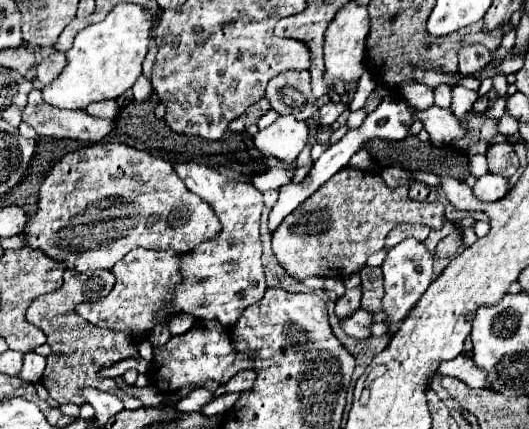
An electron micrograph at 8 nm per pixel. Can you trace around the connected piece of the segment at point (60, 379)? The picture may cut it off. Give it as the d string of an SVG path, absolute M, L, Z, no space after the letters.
M92 270L92 272L86 272L86 274L64 272L64 286L60 288L60 292L52 292L52 294L44 294L44 296L36 298L26 312L28 322L32 322L40 330L44 330L48 344L52 346L52 354L46 358L48 364L46 364L46 370L44 370L44 376L42 376L42 386L48 390L48 394L60 406L64 406L64 404L78 404L78 406L86 404L86 400L82 398L82 390L88 388L88 386L94 386L98 390L120 396L124 400L124 408L128 408L128 410L136 410L136 408L144 406L132 394L126 394L114 382L114 378L100 376L102 368L108 368L114 362L130 358L138 352L132 338L126 336L124 332L116 332L116 330L112 330L110 332L112 336L108 336L108 330L96 328L94 324L88 324L86 320L82 320L76 314L76 304L102 300L110 294L112 288L114 288L114 276L108 270Z

